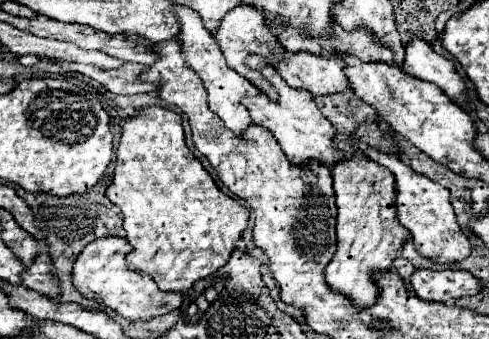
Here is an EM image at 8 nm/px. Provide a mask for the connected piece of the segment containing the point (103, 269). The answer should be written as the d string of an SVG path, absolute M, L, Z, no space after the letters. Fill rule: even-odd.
M116 236L100 238L100 240L94 240L92 244L88 244L82 250L82 254L78 256L78 260L74 262L72 282L74 282L76 290L84 298L92 298L92 300L100 302L102 306L112 308L114 312L118 312L120 316L130 318L130 320L150 320L150 318L156 318L156 316L162 316L162 314L168 314L168 312L180 308L186 294L162 292L148 274L130 270L128 262L126 262L126 254L130 254L130 252L132 252L130 242L126 238L116 238Z

